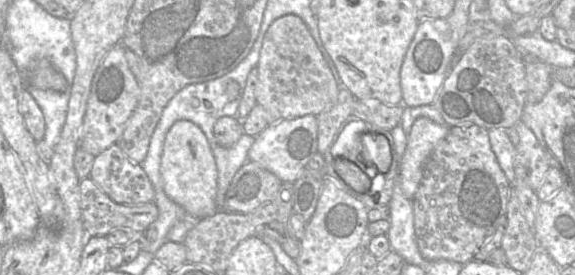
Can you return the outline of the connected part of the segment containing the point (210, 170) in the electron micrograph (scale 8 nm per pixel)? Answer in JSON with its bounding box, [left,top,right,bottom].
[160,120,218,220]

